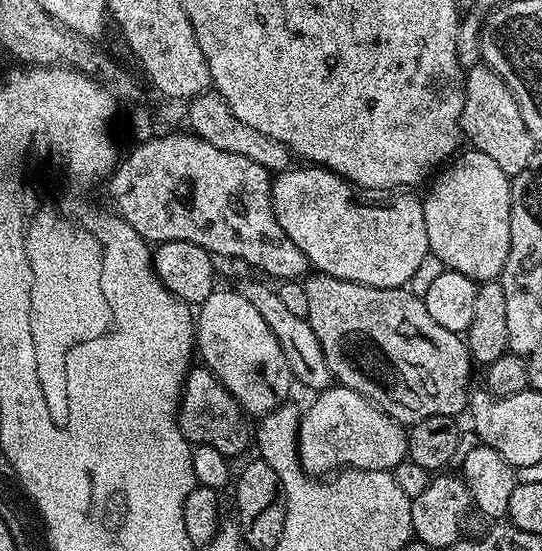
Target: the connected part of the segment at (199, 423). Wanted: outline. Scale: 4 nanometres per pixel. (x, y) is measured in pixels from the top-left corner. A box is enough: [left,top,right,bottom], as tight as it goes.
[180,366,250,458]

